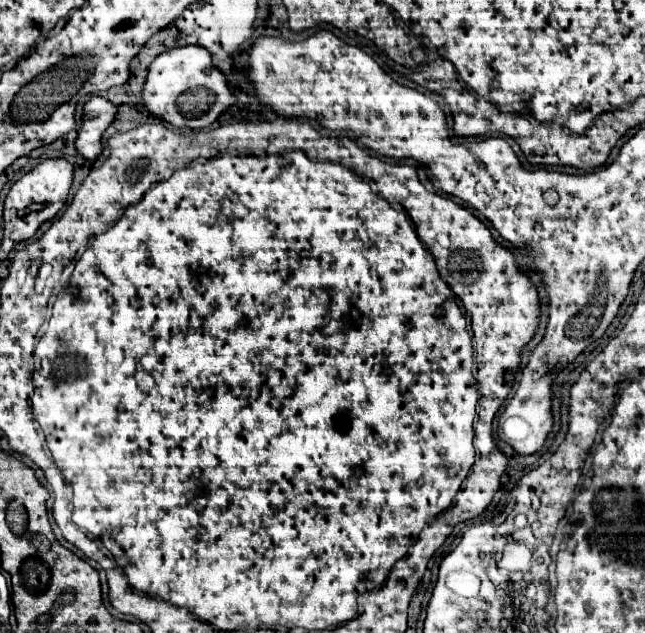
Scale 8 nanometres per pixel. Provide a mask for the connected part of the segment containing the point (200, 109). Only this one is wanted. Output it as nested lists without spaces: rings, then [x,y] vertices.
[[[183,46],[165,50],[153,60],[143,88],[143,102],[153,116],[177,128],[187,126],[193,130],[201,130],[213,124],[227,108],[231,108],[235,104],[235,96],[229,90],[221,70],[213,66],[211,54],[205,48]]]

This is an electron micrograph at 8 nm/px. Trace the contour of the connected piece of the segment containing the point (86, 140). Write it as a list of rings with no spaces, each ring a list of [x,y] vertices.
[[[93,96],[85,102],[85,114],[83,114],[83,126],[77,138],[77,152],[87,158],[95,160],[103,152],[103,132],[111,126],[115,120],[117,106],[101,96]]]

